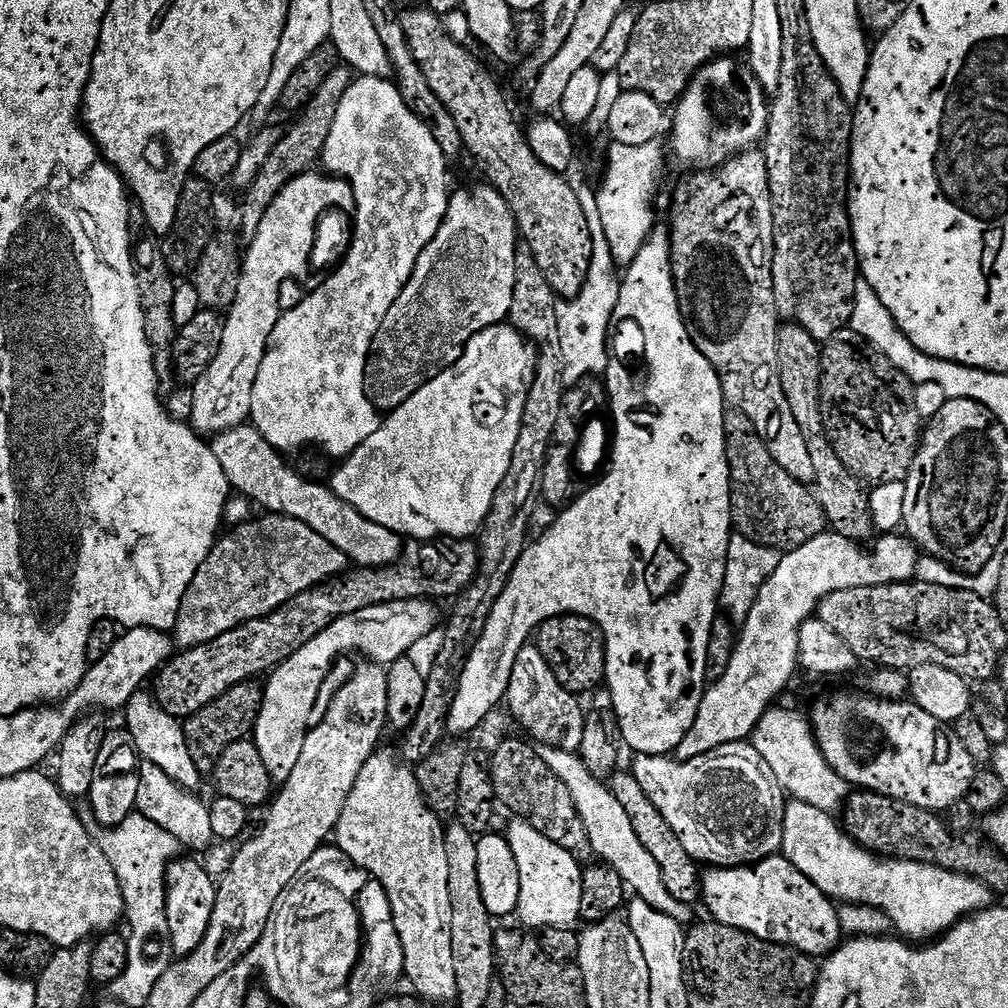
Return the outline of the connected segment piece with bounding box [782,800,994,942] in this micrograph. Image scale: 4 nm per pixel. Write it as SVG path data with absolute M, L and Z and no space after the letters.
M792 800L785 810L782 855L833 901L868 905L885 912L892 919L893 929L912 942L939 938L952 925L993 907L993 891L968 873L914 860L881 858L861 848L831 819L827 812L806 806L801 800Z

